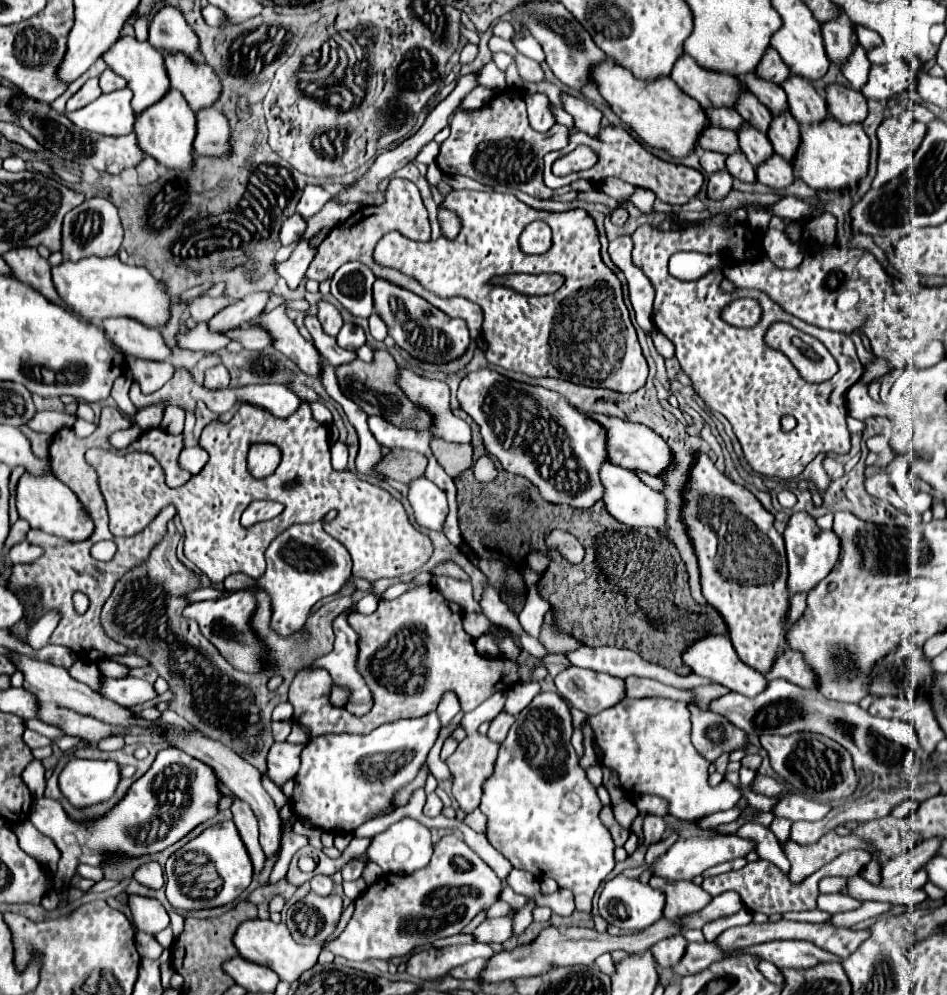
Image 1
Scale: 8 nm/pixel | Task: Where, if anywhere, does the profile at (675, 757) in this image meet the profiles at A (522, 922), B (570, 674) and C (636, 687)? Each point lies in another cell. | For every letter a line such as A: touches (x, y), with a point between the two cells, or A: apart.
A: apart
B: touches (607, 707)
C: touches (659, 697)

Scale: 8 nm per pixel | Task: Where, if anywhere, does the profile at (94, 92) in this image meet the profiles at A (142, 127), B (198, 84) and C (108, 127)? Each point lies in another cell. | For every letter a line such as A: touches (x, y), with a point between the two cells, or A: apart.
A: apart
B: apart
C: touches (84, 105)

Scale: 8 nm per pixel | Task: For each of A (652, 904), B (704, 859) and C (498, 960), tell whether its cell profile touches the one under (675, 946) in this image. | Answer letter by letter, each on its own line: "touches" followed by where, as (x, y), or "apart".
A: apart
B: apart
C: touches (663, 939)

